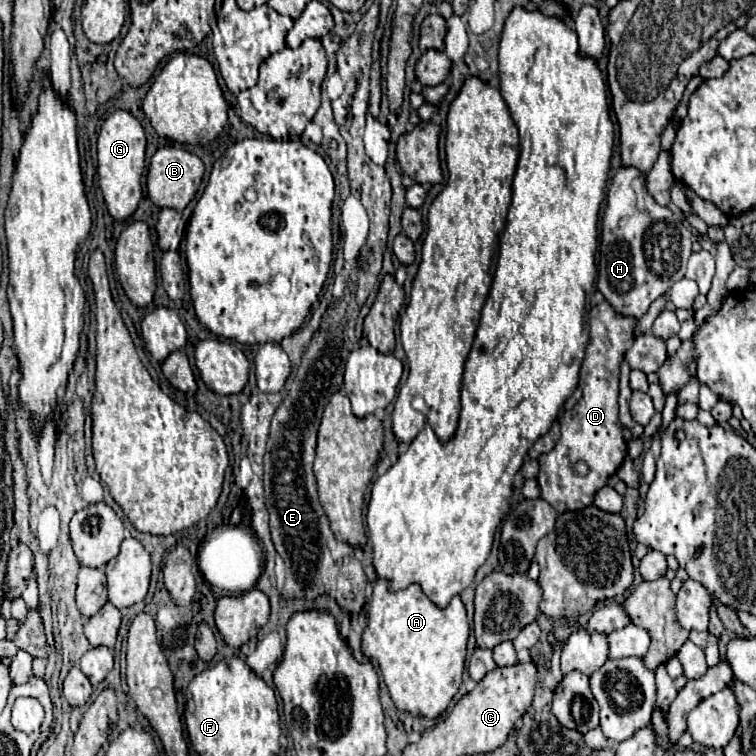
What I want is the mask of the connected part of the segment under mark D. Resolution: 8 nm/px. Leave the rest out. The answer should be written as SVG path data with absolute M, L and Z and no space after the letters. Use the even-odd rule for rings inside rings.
M607 301L593 307L589 313L589 343L587 343L585 359L583 359L583 365L579 371L579 387L583 389L583 397L579 399L579 403L571 411L565 411L559 417L561 437L549 453L543 453L539 457L537 483L541 487L541 499L545 499L557 513L579 511L583 507L589 507L593 503L595 493L607 485L609 477L619 469L619 465L623 463L623 459L627 455L627 443L621 433L623 425L619 421L617 395L619 395L619 361L623 359L629 345L633 345L633 329L635 329L633 317L617 317L617 313L613 313L613 307ZM577 461L587 463L587 467L589 467L587 475L581 477L575 473L573 467Z

